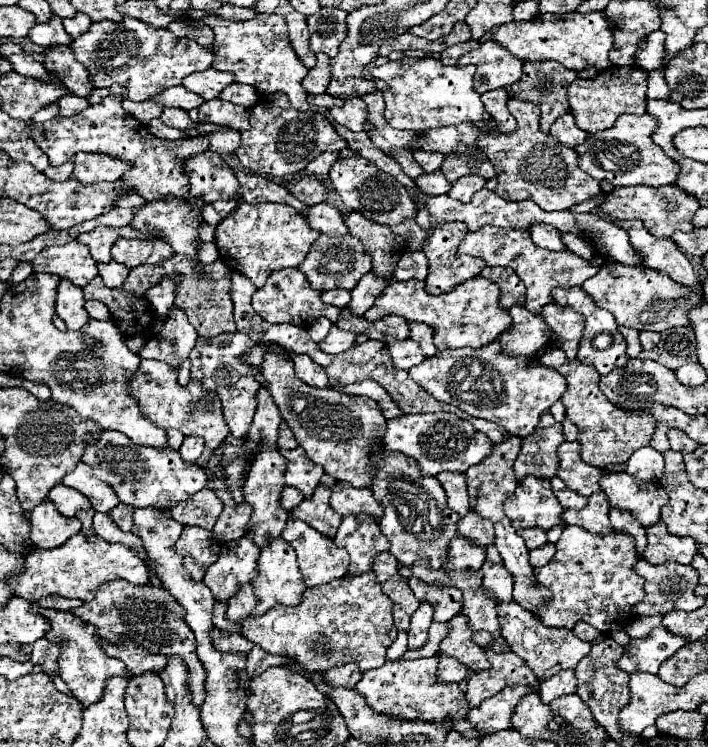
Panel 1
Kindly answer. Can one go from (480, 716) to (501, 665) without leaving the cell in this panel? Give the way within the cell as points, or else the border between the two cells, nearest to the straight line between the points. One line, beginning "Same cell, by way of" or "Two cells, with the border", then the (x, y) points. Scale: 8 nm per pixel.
Two cells, with the border (470, 709), (475, 708), (476, 706), (481, 706), (488, 698), (492, 698), (492, 696), (495, 696), (498, 692), (504, 690), (506, 686), (539, 686)

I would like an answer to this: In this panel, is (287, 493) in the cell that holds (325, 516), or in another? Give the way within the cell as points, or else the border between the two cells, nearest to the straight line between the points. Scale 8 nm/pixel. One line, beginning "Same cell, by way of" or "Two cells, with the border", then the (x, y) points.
Two cells, with the border (289, 513), (293, 509), (296, 509), (296, 506), (299, 506), (302, 503), (302, 500), (305, 500), (305, 498)

